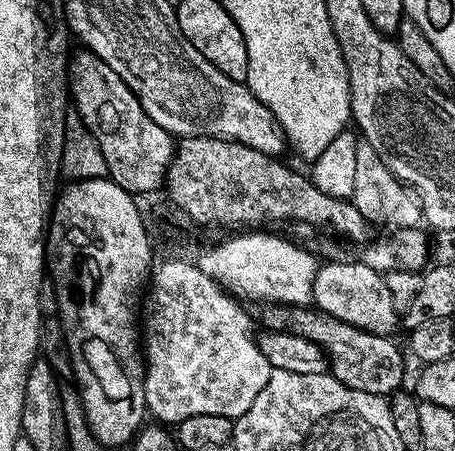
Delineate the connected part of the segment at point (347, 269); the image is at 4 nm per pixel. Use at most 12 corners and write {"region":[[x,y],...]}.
{"region":[[325,262],[312,303],[357,328],[399,328],[384,275],[360,262]]}

